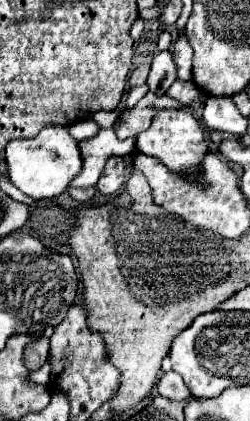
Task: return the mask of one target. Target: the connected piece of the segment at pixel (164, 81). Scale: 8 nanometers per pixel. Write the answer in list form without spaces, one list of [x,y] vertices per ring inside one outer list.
[[[161,51],[153,57],[151,63],[151,73],[147,79],[149,89],[155,95],[163,95],[167,93],[167,89],[171,87],[171,83],[177,79],[177,67],[173,63],[173,55],[169,51]]]

